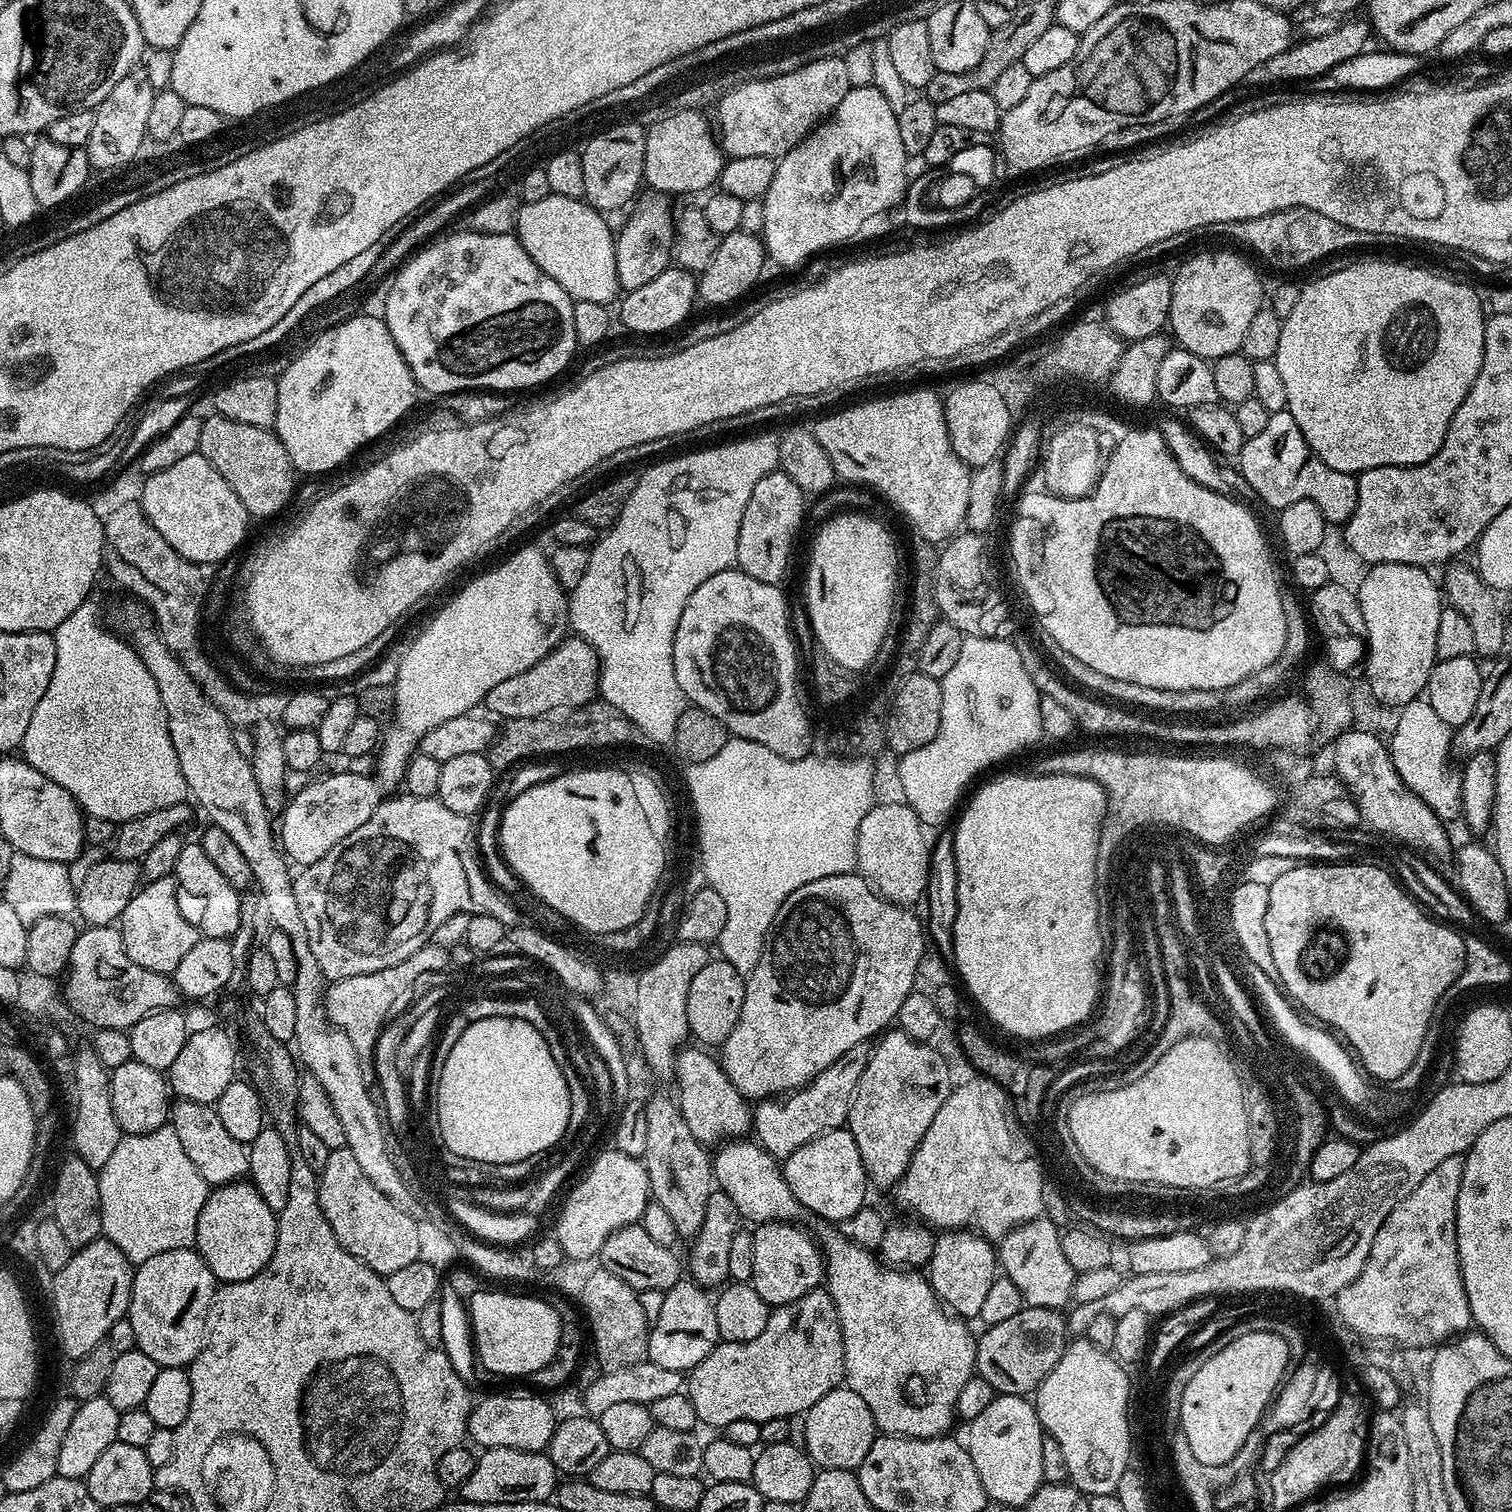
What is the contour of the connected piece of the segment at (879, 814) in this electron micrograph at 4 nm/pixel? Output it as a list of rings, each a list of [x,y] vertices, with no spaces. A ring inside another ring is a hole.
[[[897,802],[897,804],[880,804],[877,803],[869,812],[866,814],[866,818],[862,818],[862,826],[858,826],[858,842],[856,843],[856,868],[858,869],[859,875],[863,876],[885,900],[893,904],[902,904],[905,906],[915,905],[915,900],[918,901],[925,895],[927,890],[928,882],[928,863],[929,863],[929,851],[930,851],[930,840],[924,837],[924,832],[926,833],[925,825],[920,823],[918,814],[914,814],[914,810],[910,805]]]

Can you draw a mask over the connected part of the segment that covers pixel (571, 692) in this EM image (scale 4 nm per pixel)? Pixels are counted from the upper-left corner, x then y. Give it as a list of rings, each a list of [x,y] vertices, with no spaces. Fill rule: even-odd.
[[[565,638],[553,652],[546,654],[546,658],[534,662],[530,670],[514,674],[514,678],[506,678],[506,682],[498,682],[498,686],[486,694],[483,707],[489,708],[493,717],[500,716],[501,721],[534,718],[546,714],[546,710],[591,704],[597,699],[599,687],[600,655],[585,640]]]

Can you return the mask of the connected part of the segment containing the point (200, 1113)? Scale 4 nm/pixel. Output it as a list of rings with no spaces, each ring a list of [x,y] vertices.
[[[177,1099],[170,1108],[170,1127],[178,1134],[178,1142],[182,1142],[186,1158],[194,1162],[194,1170],[202,1174],[209,1186],[235,1184],[248,1176],[248,1149],[228,1133],[213,1105]]]

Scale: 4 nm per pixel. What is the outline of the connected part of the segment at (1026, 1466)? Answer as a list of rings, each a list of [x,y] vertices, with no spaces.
[[[997,1394],[967,1425],[966,1447],[982,1478],[989,1501],[1005,1504],[1009,1509],[1022,1506],[1044,1484],[1042,1478],[1042,1438],[1045,1430],[1036,1413],[1036,1405],[1022,1396]]]

